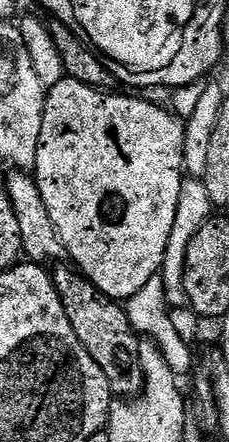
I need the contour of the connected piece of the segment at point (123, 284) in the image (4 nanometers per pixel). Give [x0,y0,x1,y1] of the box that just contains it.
[35,78,185,301]

